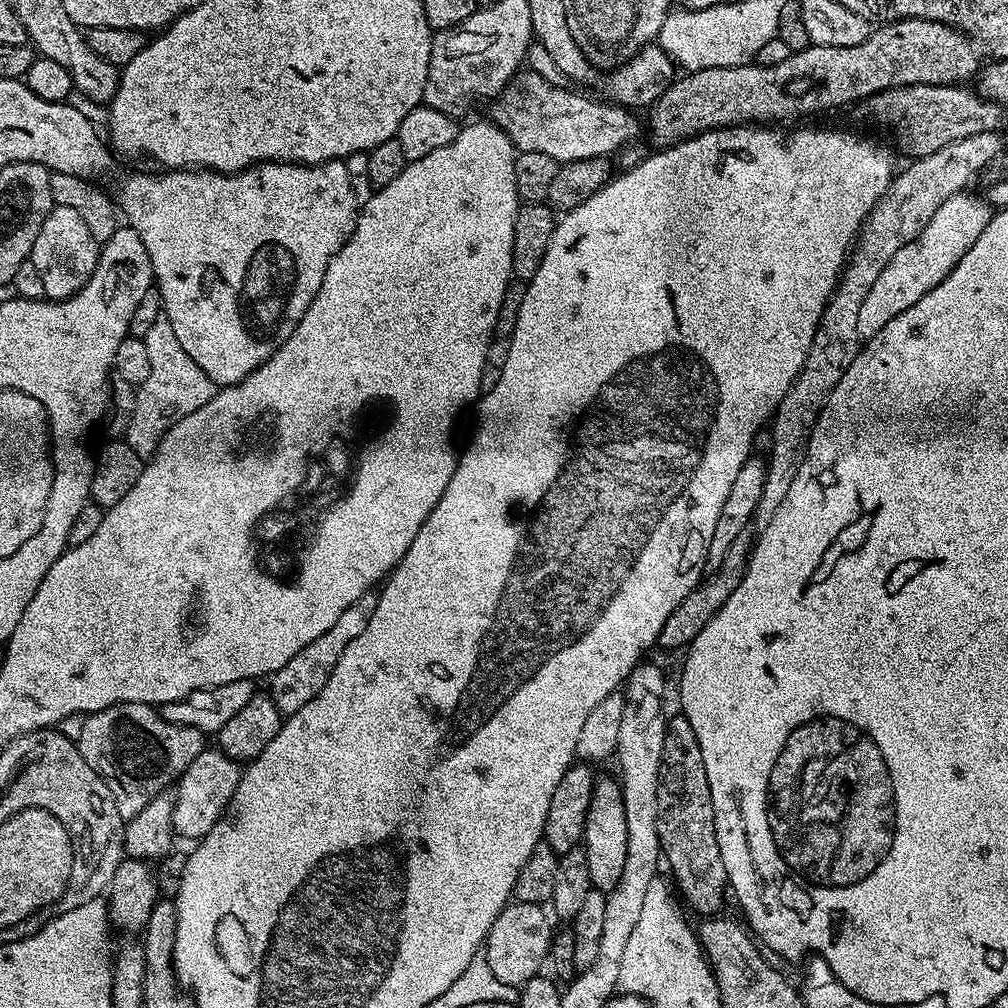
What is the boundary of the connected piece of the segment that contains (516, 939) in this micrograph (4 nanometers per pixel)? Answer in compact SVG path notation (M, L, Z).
M509 902L498 914L494 926L490 926L482 951L498 981L519 986L543 969L540 967L552 944L552 924L548 921L549 913L544 913L540 906L536 902Z

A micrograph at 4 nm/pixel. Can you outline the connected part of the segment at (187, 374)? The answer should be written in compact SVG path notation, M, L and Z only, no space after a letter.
M163 318L156 320L150 330L142 337L146 354L150 357L150 378L136 388L136 405L128 423L126 443L134 454L141 458L150 458L166 433L186 414L194 414L212 397L214 385L202 369L182 350L174 326Z

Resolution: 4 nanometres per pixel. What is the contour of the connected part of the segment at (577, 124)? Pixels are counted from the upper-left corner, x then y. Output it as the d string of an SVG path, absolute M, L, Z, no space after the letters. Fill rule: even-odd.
M538 73L528 76L528 92L516 88L512 93L501 95L492 108L491 119L497 128L512 139L520 152L546 154L546 158L556 160L557 165L578 162L594 156L608 156L623 149L627 140L632 140L640 132L640 124L629 109L615 103L595 104L576 92L555 88Z

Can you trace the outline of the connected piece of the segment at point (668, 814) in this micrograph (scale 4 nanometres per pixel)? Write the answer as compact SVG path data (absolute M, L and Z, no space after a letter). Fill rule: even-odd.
M683 714L667 721L664 749L661 754L660 781L658 782L658 816L657 832L660 839L660 851L663 859L668 860L668 868L676 879L675 887L680 887L679 895L688 899L688 904L704 918L712 918L724 904L724 892L729 891L726 866L722 866L722 850L718 850L718 838L714 830L714 806L710 798L710 782L706 778L706 766L702 762L702 750L698 746L698 738L694 734L694 726L690 726Z

